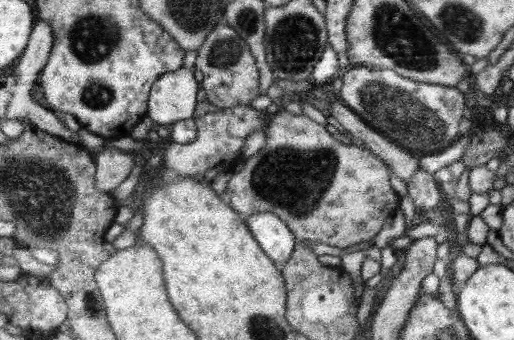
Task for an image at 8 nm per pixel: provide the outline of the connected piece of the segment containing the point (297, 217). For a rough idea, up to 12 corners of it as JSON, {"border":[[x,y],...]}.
{"border":[[286,110],[225,192],[296,239],[373,241],[387,165]]}

